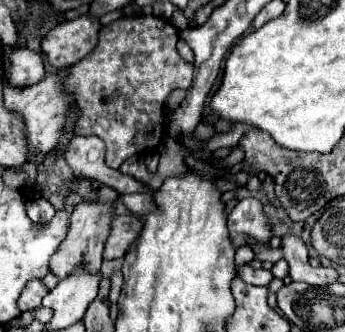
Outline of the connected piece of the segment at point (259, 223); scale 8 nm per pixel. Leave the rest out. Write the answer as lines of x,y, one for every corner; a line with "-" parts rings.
244,198
236,204
232,214
228,216
228,230
234,246
236,240
242,240
246,234
254,236
258,242
270,240
270,230
262,214
262,204
254,198

